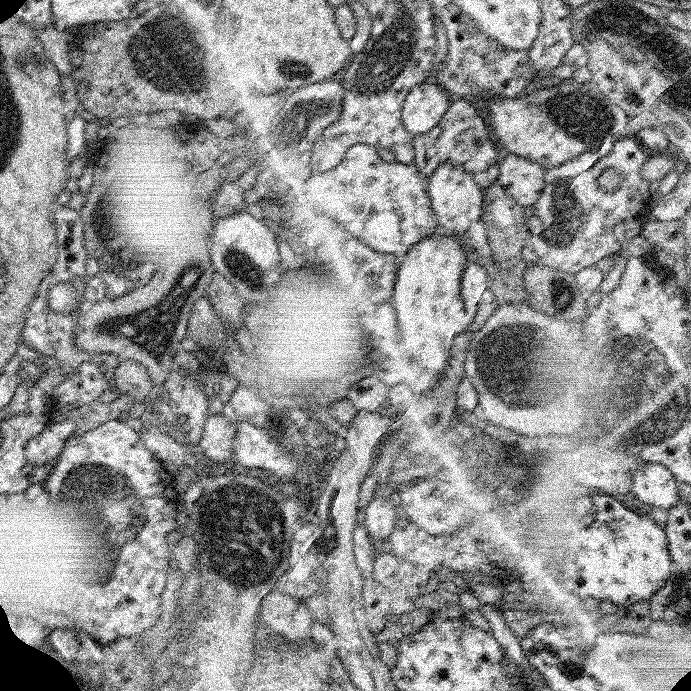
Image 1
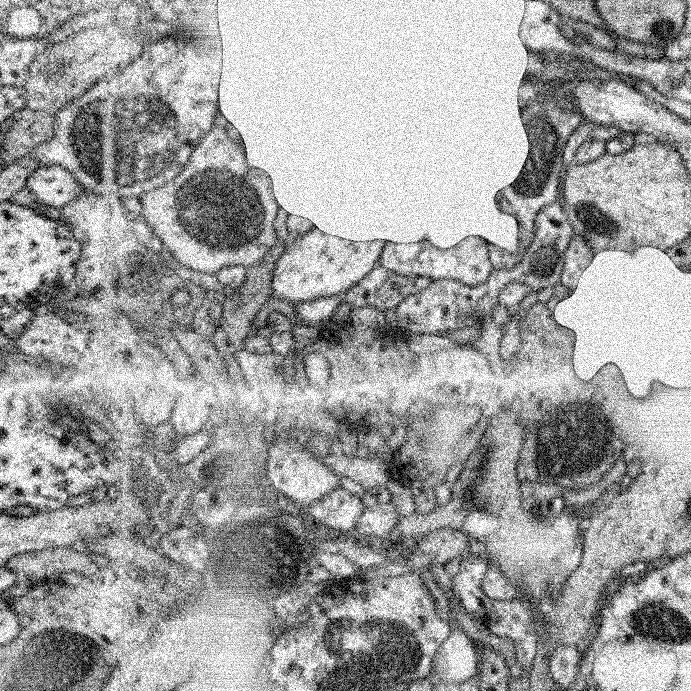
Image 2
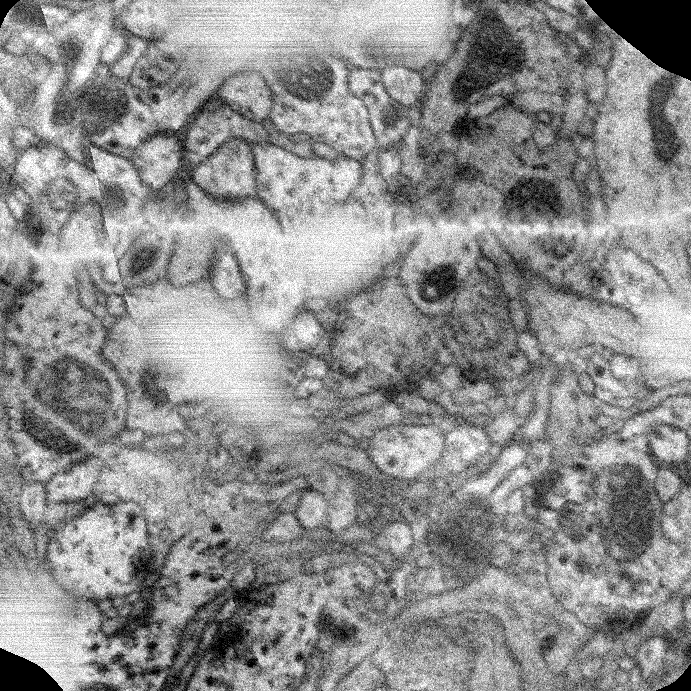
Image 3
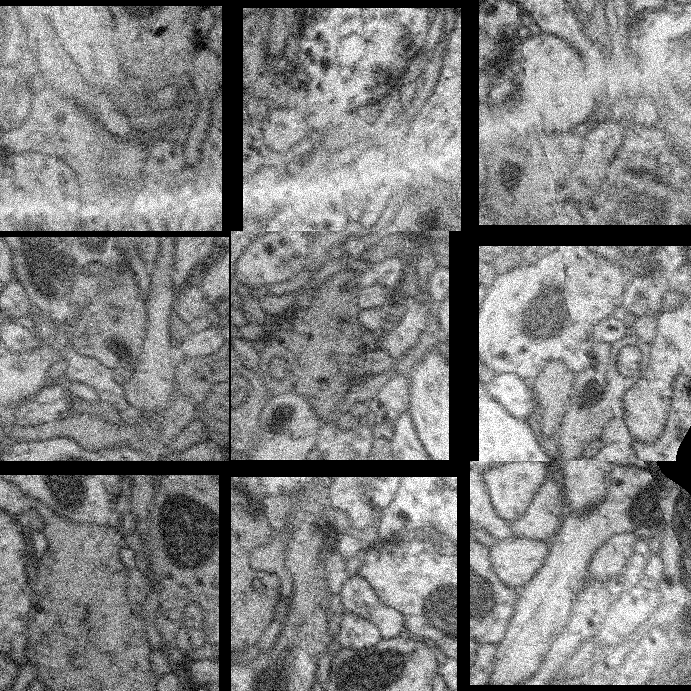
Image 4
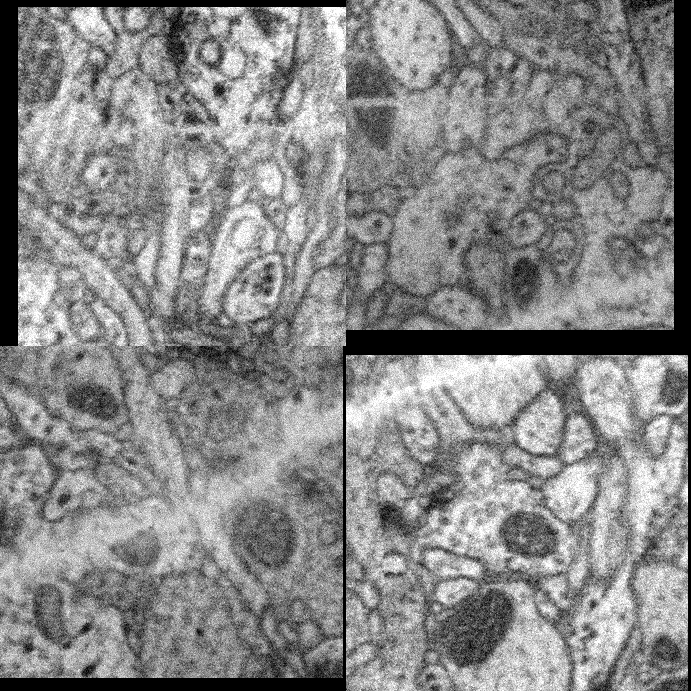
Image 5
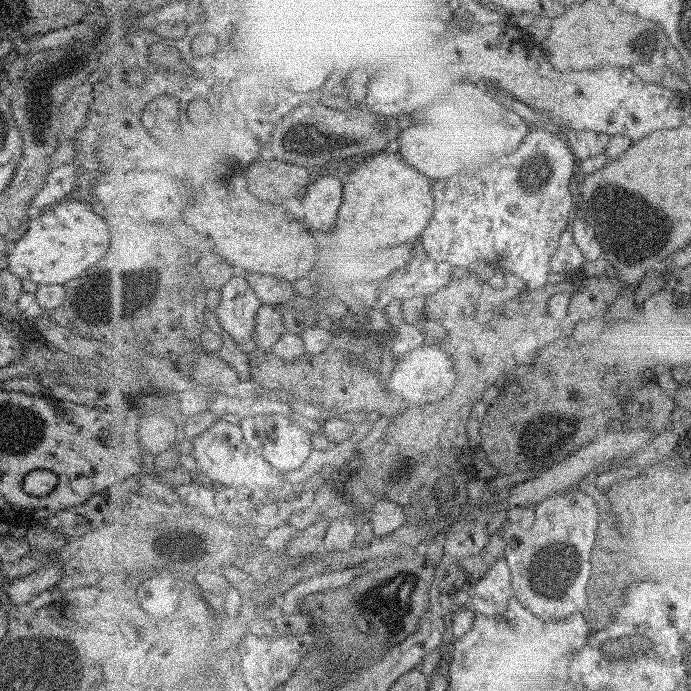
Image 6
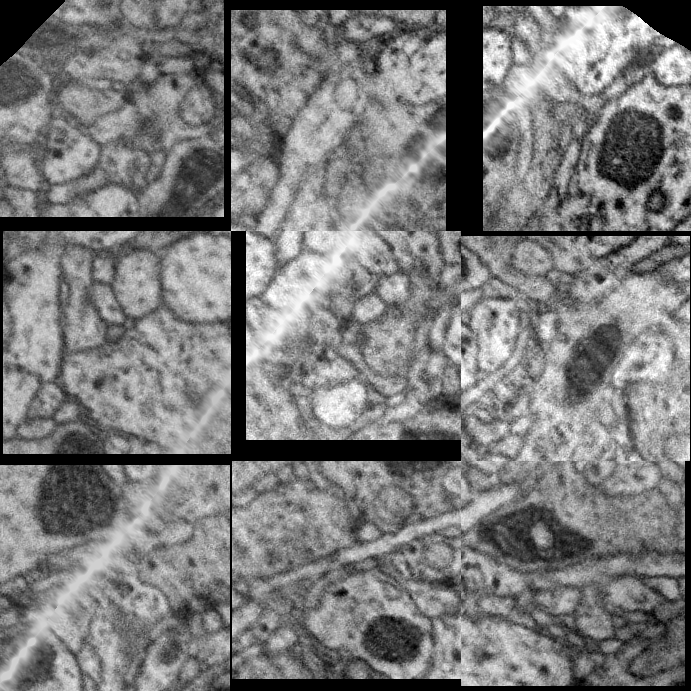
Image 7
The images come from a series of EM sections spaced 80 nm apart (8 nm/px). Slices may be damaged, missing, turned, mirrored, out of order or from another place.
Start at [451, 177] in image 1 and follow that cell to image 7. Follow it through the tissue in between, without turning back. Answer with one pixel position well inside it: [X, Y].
[135, 285]

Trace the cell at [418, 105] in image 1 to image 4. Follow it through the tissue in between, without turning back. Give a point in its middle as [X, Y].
[515, 562]

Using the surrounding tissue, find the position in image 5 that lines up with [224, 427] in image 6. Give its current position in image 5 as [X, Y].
[270, 236]

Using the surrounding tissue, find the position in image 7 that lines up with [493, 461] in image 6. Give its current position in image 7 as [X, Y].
[341, 525]

